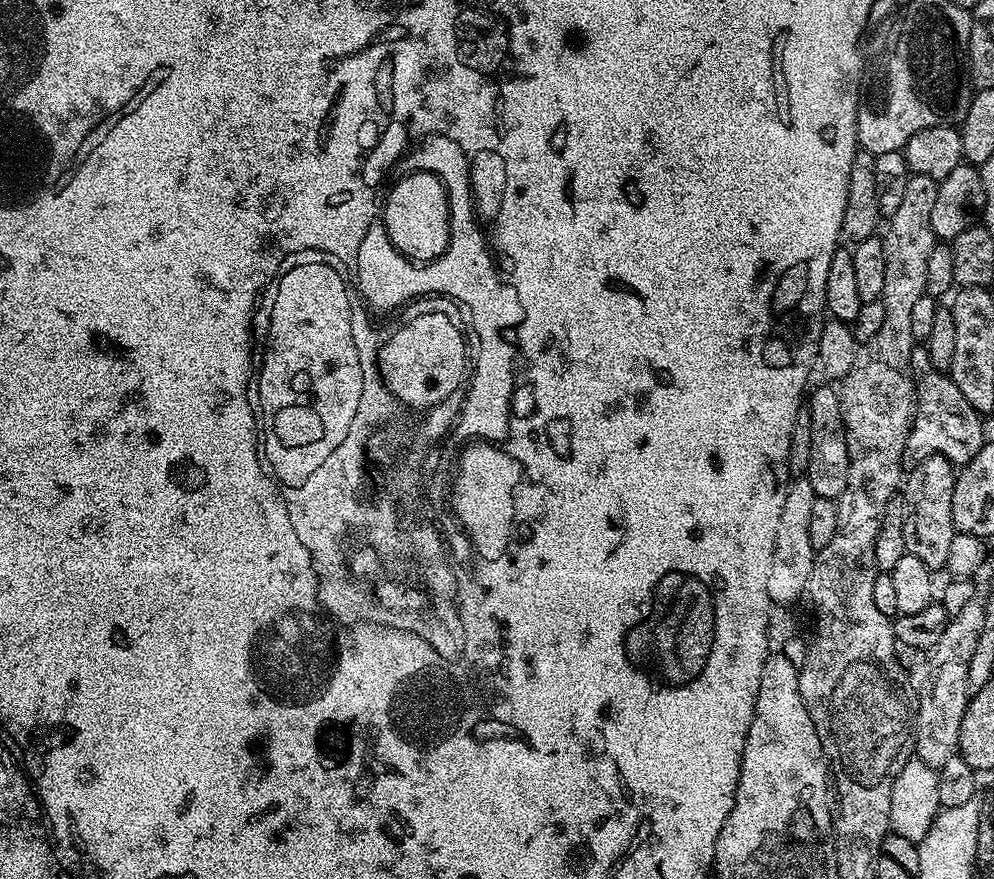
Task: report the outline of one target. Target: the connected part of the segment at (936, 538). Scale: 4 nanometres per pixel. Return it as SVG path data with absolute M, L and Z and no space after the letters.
M931 456L922 462L912 464L902 480L906 534L904 550L907 555L921 560L929 570L943 569L947 565L950 542L954 542L958 535L954 526L956 473L957 469L945 456Z

